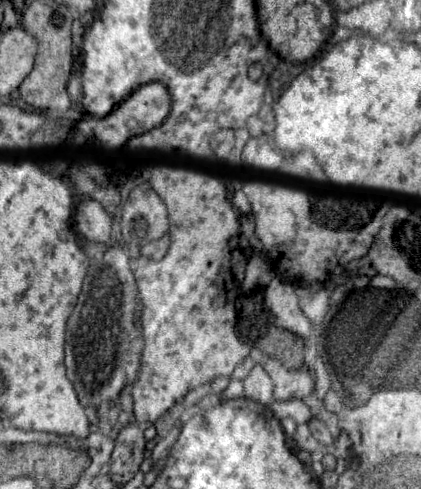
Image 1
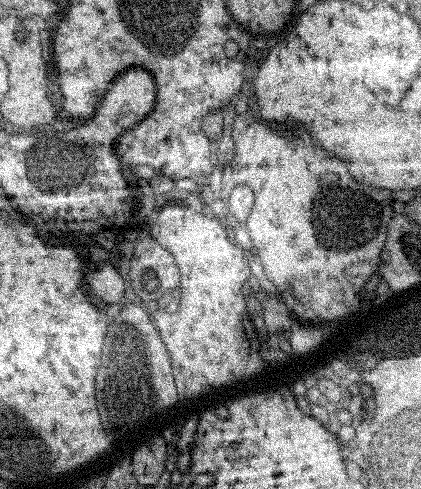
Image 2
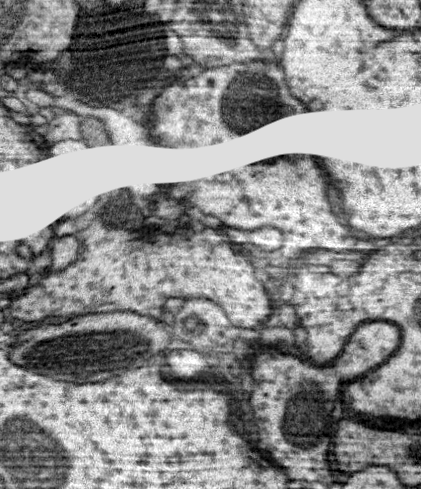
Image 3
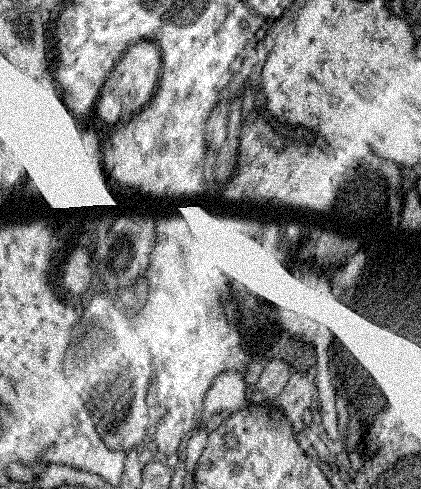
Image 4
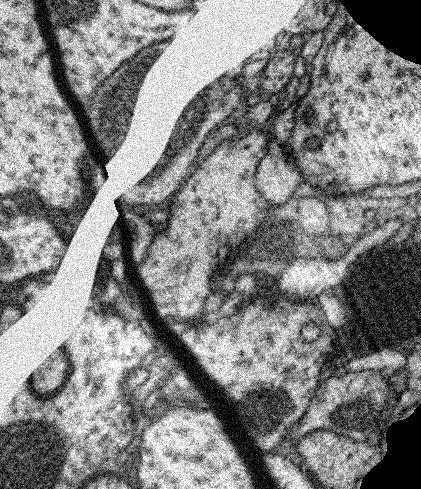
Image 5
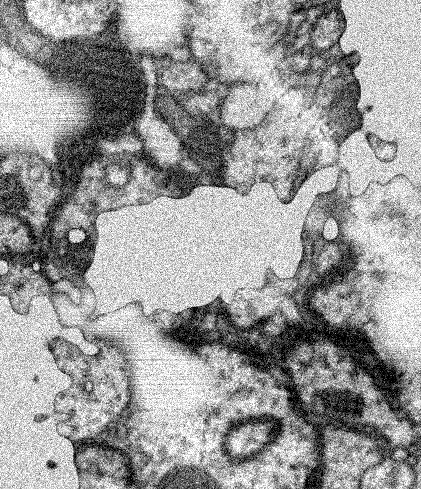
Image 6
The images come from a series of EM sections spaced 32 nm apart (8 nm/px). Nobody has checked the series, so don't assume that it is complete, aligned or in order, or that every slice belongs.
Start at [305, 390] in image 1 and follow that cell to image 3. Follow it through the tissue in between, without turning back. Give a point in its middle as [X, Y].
[64, 126]

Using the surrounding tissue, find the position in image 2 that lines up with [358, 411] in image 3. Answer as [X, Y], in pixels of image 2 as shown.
[63, 104]

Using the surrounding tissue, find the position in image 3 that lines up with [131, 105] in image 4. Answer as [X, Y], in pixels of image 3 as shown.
[355, 343]

